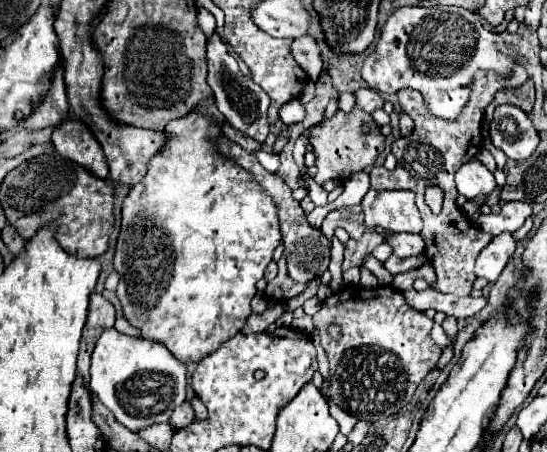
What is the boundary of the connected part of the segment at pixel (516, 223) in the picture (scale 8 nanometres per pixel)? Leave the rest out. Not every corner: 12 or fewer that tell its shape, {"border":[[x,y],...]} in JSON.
{"border":[[503,202],[499,214],[481,214],[477,226],[493,236],[515,232],[531,216],[527,202]]}

